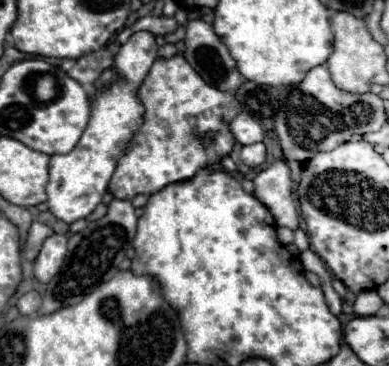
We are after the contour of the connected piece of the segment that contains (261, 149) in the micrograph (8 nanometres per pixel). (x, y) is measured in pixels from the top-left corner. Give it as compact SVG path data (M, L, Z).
M257 142L257 144L251 144L251 146L243 146L243 150L241 150L241 160L251 168L265 164L265 158L267 156L265 156L265 144L263 142Z

